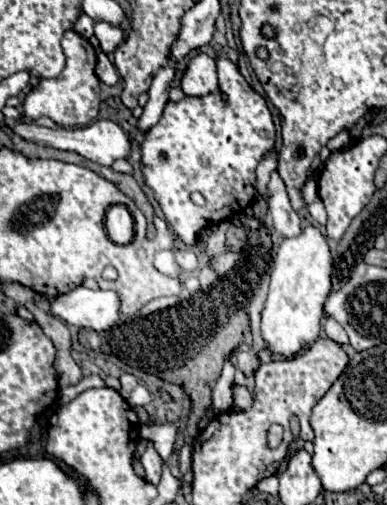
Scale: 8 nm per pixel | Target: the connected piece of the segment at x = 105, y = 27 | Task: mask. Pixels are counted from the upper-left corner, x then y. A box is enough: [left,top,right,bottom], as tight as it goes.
[94,23,122,55]

